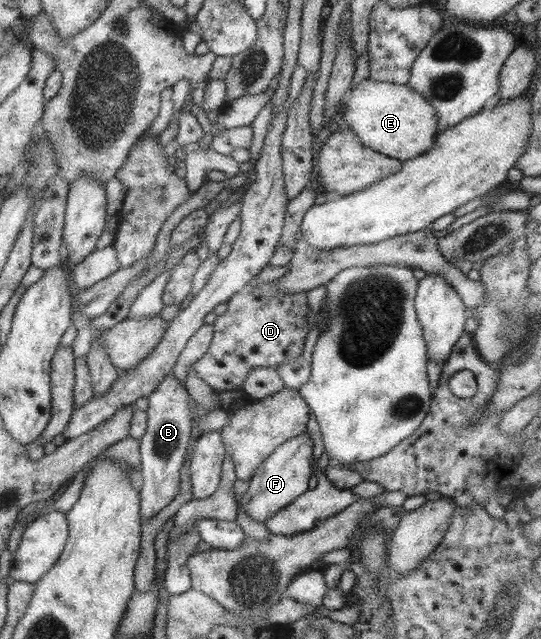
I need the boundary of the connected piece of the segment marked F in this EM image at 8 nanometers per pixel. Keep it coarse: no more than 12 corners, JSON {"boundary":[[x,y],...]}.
{"boundary":[[283,441],[237,496],[262,522],[308,489],[313,441]]}

